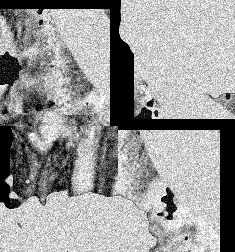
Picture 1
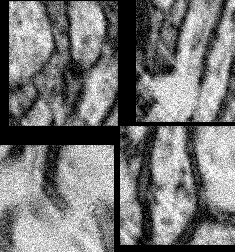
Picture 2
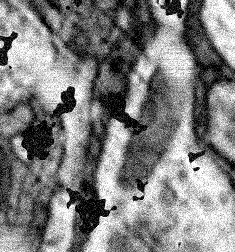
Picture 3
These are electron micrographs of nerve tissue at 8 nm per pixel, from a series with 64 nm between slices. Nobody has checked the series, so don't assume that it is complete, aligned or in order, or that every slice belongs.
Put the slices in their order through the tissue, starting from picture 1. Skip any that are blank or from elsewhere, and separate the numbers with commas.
1, 3, 2

